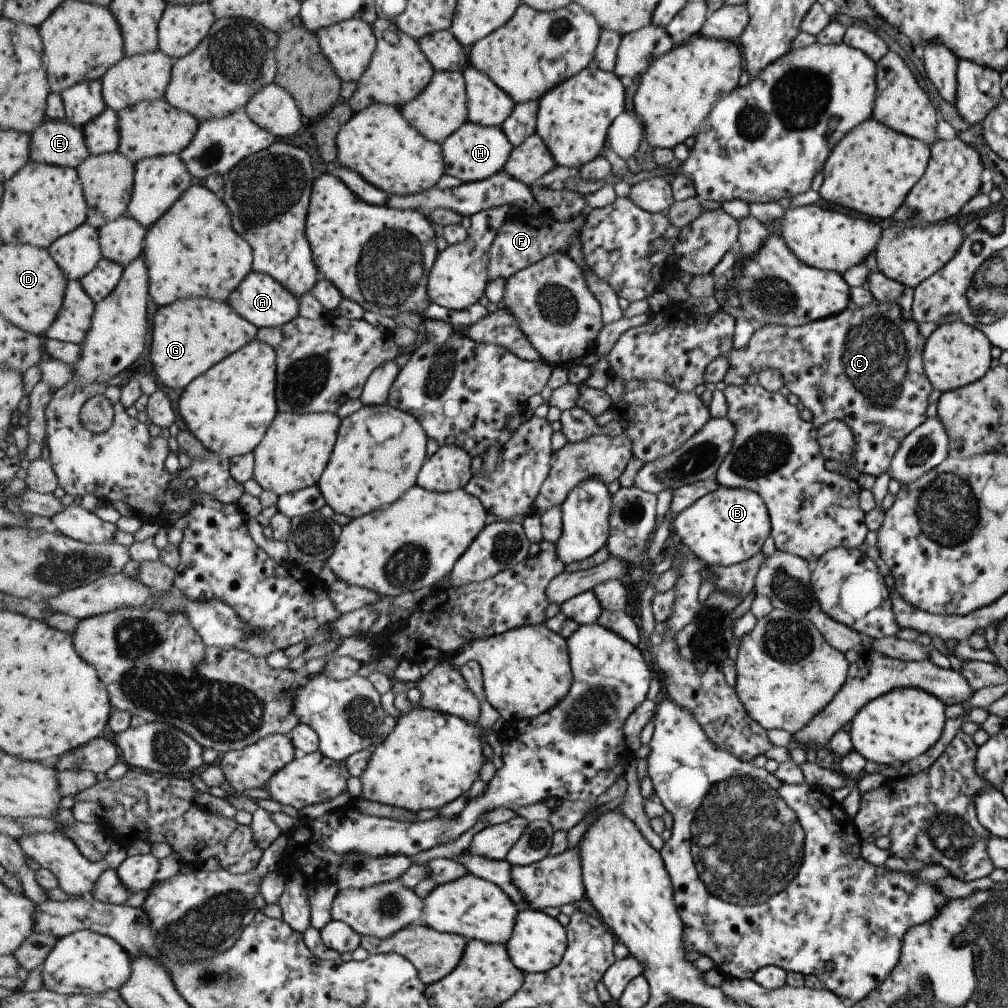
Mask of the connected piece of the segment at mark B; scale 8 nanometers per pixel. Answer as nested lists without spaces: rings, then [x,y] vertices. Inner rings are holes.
[[[718,486],[677,516],[675,533],[674,537],[689,546],[705,566],[725,567],[756,556],[770,535],[770,524],[766,507],[755,491]]]

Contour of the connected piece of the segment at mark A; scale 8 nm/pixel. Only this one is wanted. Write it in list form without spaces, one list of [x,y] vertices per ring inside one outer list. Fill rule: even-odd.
[[[253,271],[232,294],[233,298],[229,298],[228,304],[258,330],[285,326],[299,314],[299,296],[269,274]]]

